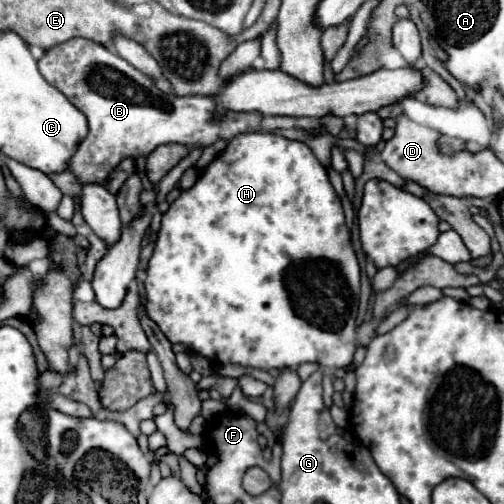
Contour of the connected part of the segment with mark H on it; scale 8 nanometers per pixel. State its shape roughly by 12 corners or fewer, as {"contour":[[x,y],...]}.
{"contour":[[236,135],[146,311],[214,365],[348,367],[360,265],[310,147]]}

